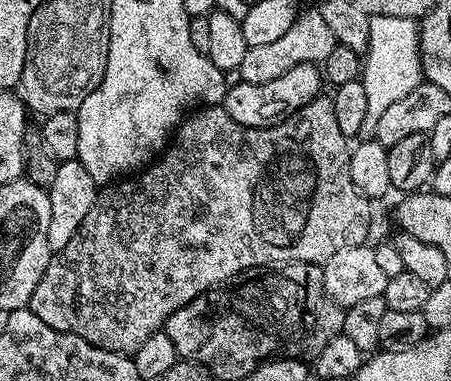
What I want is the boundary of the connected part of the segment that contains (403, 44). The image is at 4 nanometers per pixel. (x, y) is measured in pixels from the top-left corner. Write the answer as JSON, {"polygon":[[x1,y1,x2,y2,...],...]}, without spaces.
{"polygon":[[406,17,370,18,370,45,362,59,362,82,366,89,366,121,362,121,359,142,375,139,378,121,390,105,402,101,411,91,418,89,424,79,420,64,420,29,417,20]]}

